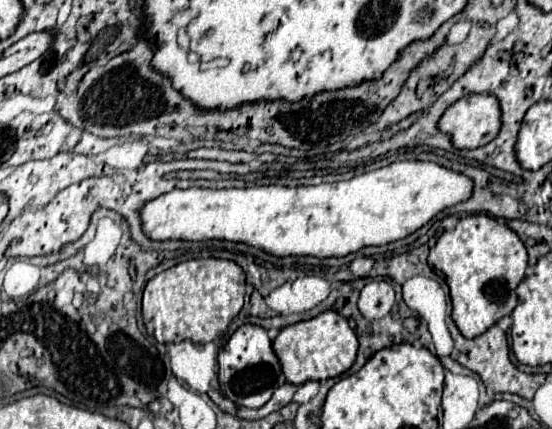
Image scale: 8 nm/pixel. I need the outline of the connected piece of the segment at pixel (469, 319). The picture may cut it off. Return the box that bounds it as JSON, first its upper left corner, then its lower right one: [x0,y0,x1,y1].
[429,214,527,338]

